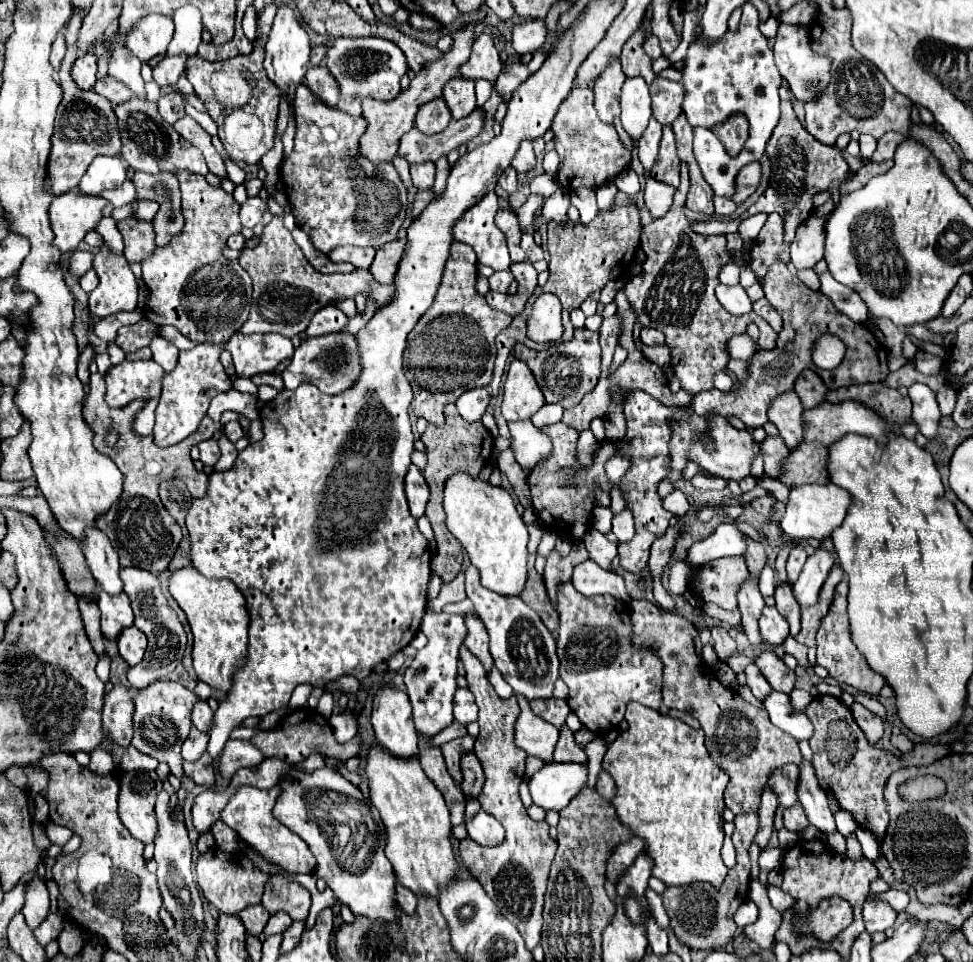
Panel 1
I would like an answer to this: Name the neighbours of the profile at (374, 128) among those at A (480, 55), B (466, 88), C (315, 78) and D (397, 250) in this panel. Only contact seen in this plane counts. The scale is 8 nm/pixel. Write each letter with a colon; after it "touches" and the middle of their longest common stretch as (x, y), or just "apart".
A: touches (467, 60)
B: touches (447, 81)
C: apart
D: apart

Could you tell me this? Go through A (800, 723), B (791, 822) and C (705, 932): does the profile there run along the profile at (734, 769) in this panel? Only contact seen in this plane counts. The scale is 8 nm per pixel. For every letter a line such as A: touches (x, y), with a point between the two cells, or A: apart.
A: touches (779, 727)
B: apart
C: touches (745, 812)

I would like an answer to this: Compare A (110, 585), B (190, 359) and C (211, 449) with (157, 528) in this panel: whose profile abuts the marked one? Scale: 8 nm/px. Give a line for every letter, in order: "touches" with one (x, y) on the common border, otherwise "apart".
A: touches (111, 543)
B: touches (181, 440)
C: touches (204, 439)

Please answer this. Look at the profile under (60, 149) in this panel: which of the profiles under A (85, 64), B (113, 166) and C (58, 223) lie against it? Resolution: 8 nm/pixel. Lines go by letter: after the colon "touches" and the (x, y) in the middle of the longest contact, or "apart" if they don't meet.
A: touches (72, 79)
B: touches (90, 163)
C: touches (65, 192)

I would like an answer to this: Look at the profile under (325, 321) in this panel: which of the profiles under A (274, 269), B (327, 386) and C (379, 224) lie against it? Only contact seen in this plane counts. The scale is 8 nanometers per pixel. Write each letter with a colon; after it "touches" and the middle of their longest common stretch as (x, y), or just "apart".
A: touches (315, 313)
B: touches (327, 333)
C: apart

